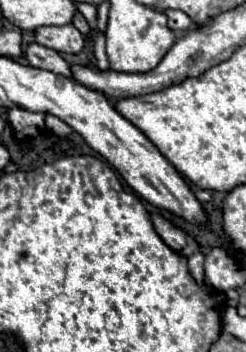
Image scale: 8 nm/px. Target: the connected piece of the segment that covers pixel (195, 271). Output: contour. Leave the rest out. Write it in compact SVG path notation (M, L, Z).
M194 253L194 255L188 257L188 271L198 285L204 283L204 267L202 265L204 265L204 255L202 253Z

